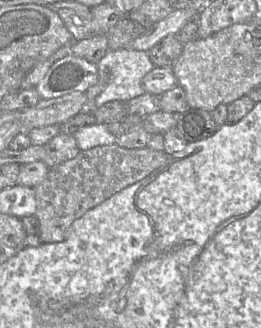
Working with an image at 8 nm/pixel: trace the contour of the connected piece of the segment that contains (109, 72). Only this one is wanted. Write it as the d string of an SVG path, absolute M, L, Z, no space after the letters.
M123 48L106 54L106 86L94 107L118 100L127 102L145 93L142 80L154 65L147 51Z

